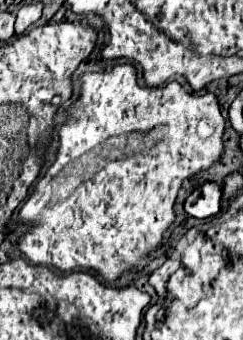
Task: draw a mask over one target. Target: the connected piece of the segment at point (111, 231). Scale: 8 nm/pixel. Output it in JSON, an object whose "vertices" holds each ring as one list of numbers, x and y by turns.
{"vertices":[[129,63,125,65,115,65,109,71,101,73,83,73,79,77,81,83,81,93,77,101,65,109,65,121,59,125,57,135,59,135,59,149,55,155,55,161,51,167,45,171,45,175,37,181,31,197,23,203,19,211,19,219,27,223,27,233,17,241,19,251,33,263,37,265,47,265,53,267,61,273,71,273,77,269,93,269,107,281,117,281,127,269,131,269,135,263,147,259,151,253,155,253,161,247,163,233,167,227,175,221,175,199,183,187,183,181,195,177,197,173,213,167,217,161,221,161,225,153,225,143,223,143,223,131,225,131,225,119,219,111,219,99,213,93,205,95,191,95,187,93,179,81,171,81,163,87,147,87,137,83,137,69]]}

